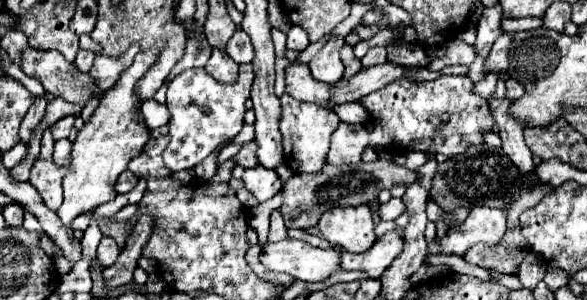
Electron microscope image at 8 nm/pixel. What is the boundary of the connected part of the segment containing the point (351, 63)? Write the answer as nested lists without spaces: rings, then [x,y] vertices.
[[[345,45],[345,47],[341,49],[341,61],[343,61],[343,65],[345,65],[343,79],[349,79],[349,77],[353,77],[353,75],[357,75],[357,73],[361,71],[361,63],[359,63],[359,59],[353,55],[353,49],[351,49],[349,45]]]

